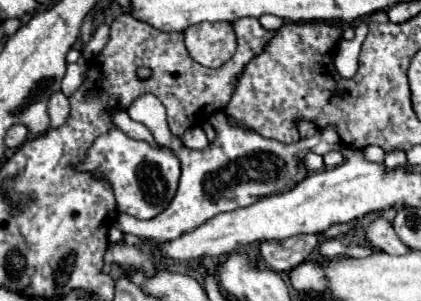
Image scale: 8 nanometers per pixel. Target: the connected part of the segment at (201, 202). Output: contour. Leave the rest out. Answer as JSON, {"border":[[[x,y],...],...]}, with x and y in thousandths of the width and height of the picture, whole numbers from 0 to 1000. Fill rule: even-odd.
{"border":[[[366,316],[328,322],[309,349],[304,382],[318,402],[342,409],[361,435],[366,462],[380,482],[404,488],[432,542],[428,621],[394,701],[385,701],[375,721],[352,728],[352,734],[333,734],[333,728],[295,714],[295,708],[285,708],[276,728],[276,754],[290,774],[314,774],[314,781],[347,787],[361,801],[409,801],[409,794],[428,787],[432,774],[475,754],[485,734],[504,728],[518,708],[589,688],[622,654],[660,648],[660,641],[694,628],[713,595],[722,595],[732,581],[732,561],[722,555],[722,542],[713,528],[713,522],[722,522],[722,508],[765,502],[770,488],[793,495],[798,488],[793,475],[808,475],[793,429],[774,422],[774,429],[755,429],[746,455],[713,462],[708,475],[679,482],[656,462],[622,455],[608,435],[546,415],[532,369],[518,369],[518,375],[508,375],[513,468],[480,502],[461,502],[461,495],[437,488],[432,468],[404,442],[394,389],[390,389],[394,362],[375,322],[366,322]]]}

